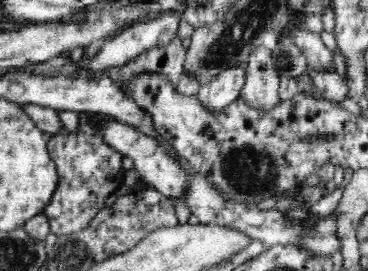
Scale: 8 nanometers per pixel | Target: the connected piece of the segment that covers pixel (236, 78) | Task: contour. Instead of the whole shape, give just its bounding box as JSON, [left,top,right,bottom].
[197,67,245,111]

